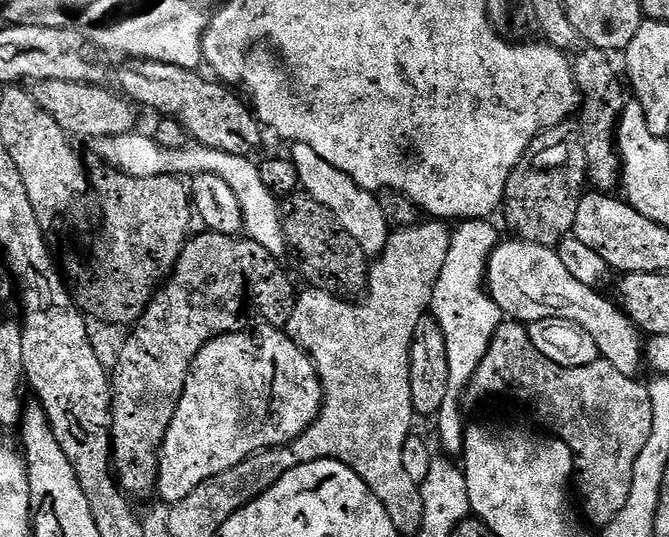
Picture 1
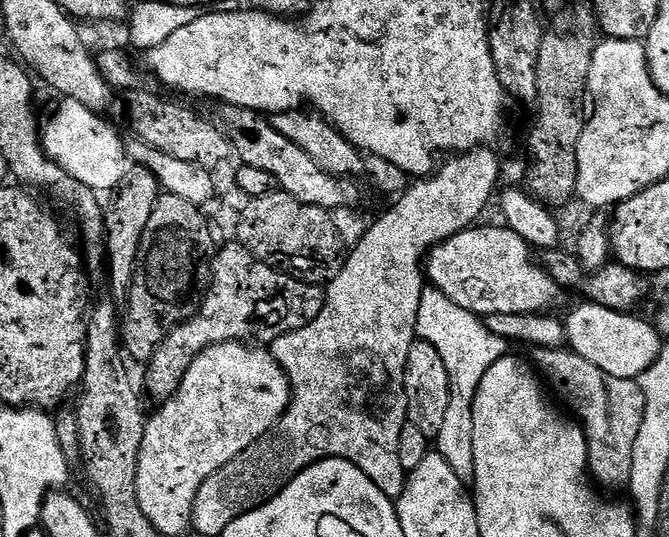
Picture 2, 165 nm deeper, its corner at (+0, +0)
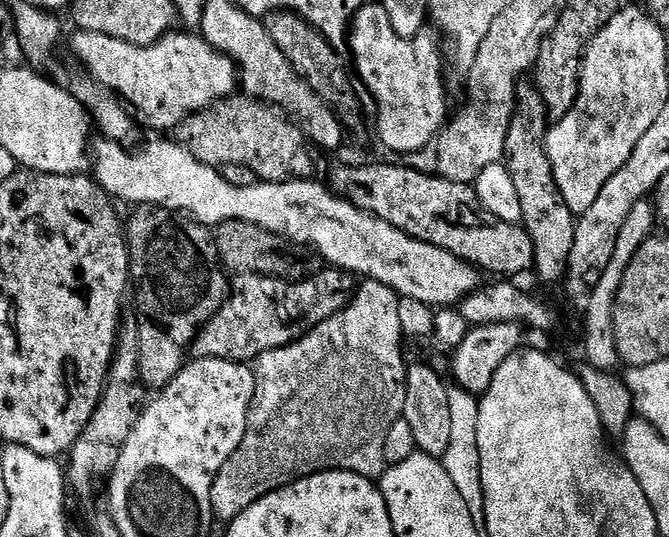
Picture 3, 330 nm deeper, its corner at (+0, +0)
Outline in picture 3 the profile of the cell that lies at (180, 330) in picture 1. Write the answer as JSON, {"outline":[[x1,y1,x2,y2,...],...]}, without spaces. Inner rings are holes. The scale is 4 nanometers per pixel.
{"outline":[[325,267,314,278,299,282,275,280,272,276,240,274,231,281,230,295,214,318,203,328,190,349,196,358,255,362,262,354,300,340,322,322,352,302,357,277,341,268]]}

